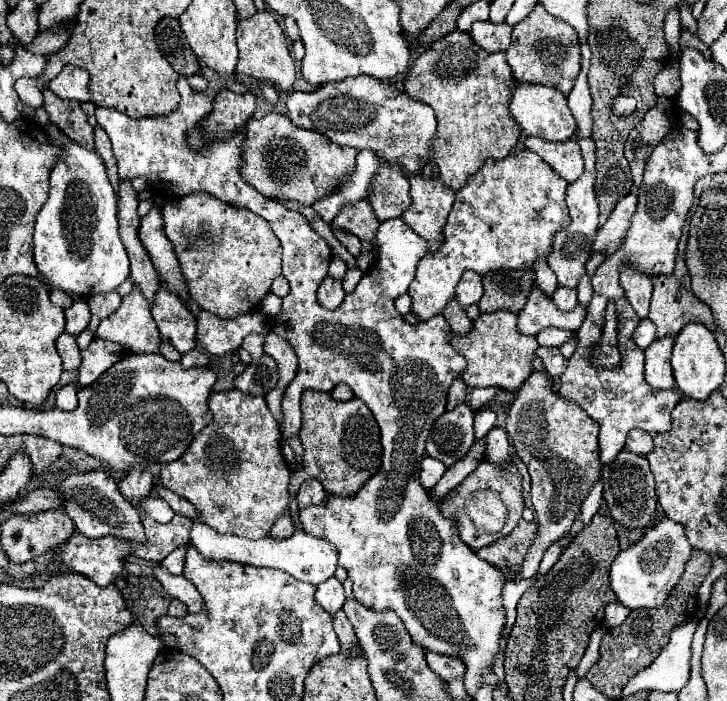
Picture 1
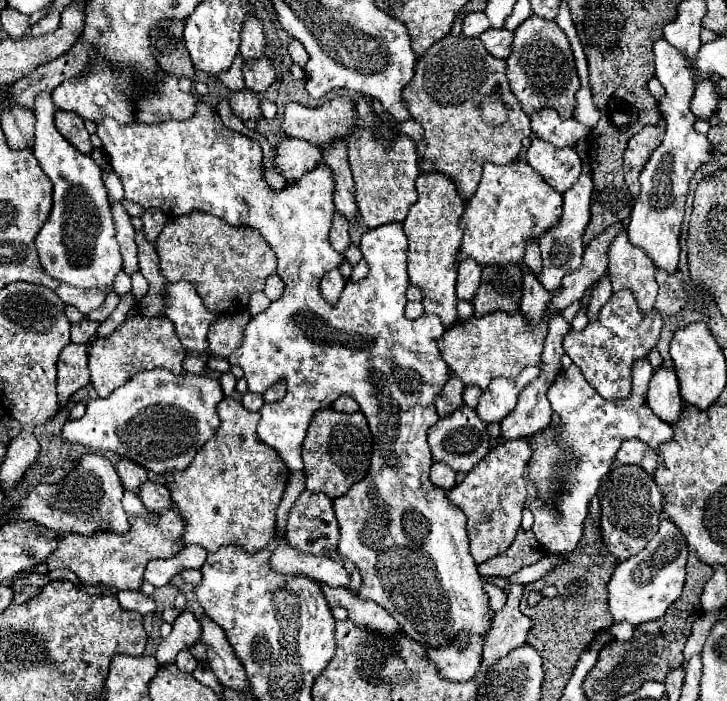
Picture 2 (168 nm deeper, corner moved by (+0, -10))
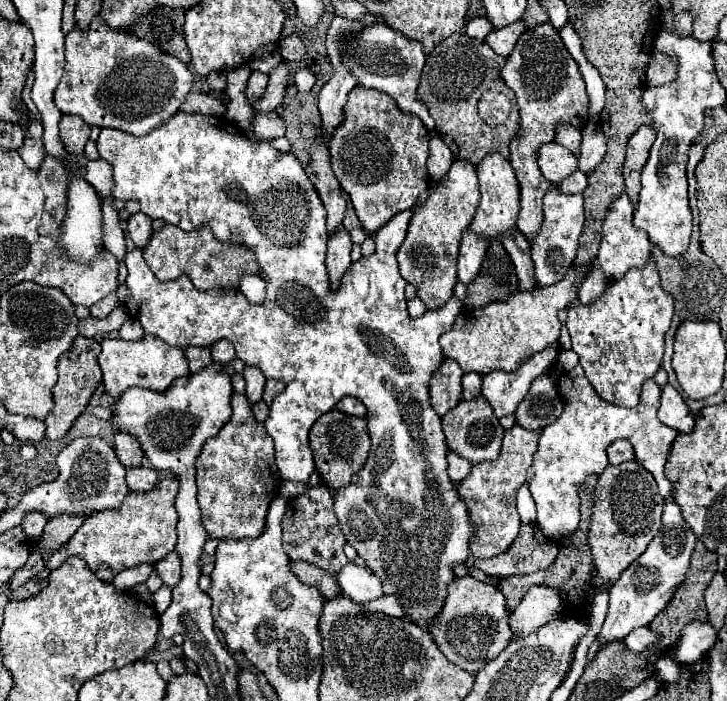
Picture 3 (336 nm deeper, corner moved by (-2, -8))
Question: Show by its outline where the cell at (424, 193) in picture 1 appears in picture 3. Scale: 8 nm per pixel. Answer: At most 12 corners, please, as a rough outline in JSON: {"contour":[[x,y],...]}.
{"contour":[[456,159],[396,253],[428,309],[454,295],[476,165]]}

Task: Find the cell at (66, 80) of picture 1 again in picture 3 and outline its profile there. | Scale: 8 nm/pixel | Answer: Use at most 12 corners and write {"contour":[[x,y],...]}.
{"contour":[[98,15],[65,37],[54,103],[146,135],[180,111],[186,63]]}

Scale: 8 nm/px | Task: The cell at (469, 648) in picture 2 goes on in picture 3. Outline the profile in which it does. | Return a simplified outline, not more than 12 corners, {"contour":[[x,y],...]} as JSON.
{"contour":[[454,577],[428,629],[476,673],[514,641],[500,589]]}

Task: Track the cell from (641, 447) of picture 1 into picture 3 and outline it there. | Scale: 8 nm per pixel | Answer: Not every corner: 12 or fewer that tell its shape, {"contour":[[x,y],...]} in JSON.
{"contour":[[620,439],[606,449],[610,465],[634,459],[628,439]]}

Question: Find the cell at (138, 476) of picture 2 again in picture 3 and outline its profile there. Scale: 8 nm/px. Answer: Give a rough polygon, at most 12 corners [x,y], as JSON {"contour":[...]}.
{"contour":[[122,431],[114,433],[114,449],[120,463],[142,465],[138,439]]}

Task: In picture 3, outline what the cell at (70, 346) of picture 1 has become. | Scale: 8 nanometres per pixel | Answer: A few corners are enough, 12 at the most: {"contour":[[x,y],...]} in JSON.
{"contour":[[78,335],[58,359],[46,439],[62,439],[102,383],[100,343]]}

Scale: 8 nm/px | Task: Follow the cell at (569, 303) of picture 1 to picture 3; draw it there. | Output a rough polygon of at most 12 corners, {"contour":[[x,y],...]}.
{"contour":[[552,373],[538,377],[518,405],[516,423],[530,431],[560,417],[564,401]]}

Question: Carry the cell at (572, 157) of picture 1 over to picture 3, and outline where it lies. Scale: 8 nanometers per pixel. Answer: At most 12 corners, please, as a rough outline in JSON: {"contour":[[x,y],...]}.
{"contour":[[558,143],[538,153],[544,179],[558,185],[578,169],[578,159]]}

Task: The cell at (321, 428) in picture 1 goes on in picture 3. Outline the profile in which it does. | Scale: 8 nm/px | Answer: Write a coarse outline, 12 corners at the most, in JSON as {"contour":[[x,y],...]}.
{"contour":[[324,413],[310,447],[324,485],[350,483],[370,451],[366,419]]}

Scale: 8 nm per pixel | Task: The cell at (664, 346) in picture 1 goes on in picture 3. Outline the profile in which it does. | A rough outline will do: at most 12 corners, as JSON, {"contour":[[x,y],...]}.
{"contour":[[672,385],[662,389],[658,417],[680,433],[696,425],[688,405]]}

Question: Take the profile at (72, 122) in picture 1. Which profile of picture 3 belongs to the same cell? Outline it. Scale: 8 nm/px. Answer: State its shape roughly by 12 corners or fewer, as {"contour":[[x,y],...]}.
{"contour":[[62,115],[60,139],[68,153],[84,155],[90,127]]}

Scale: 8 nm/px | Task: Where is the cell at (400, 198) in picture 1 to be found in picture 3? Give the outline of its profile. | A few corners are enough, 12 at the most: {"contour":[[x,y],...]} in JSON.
{"contour":[[356,85],[330,163],[368,233],[428,189],[430,135]]}

